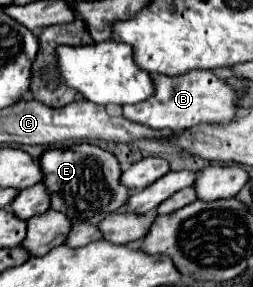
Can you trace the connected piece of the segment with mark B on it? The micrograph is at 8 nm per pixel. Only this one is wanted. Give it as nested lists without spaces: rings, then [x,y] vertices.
[[[190,70],[188,74],[180,76],[156,74],[152,76],[152,82],[154,82],[152,98],[146,98],[138,104],[122,106],[126,120],[144,124],[152,130],[182,132],[200,122],[228,122],[236,114],[236,92],[208,70]]]

